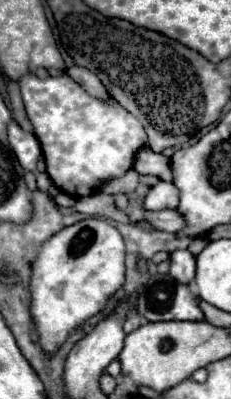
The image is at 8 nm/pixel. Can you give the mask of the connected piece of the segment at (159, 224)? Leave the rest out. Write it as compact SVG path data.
M157 210L157 212L145 212L143 218L147 224L151 224L155 230L165 232L177 232L185 226L183 216L177 210Z

